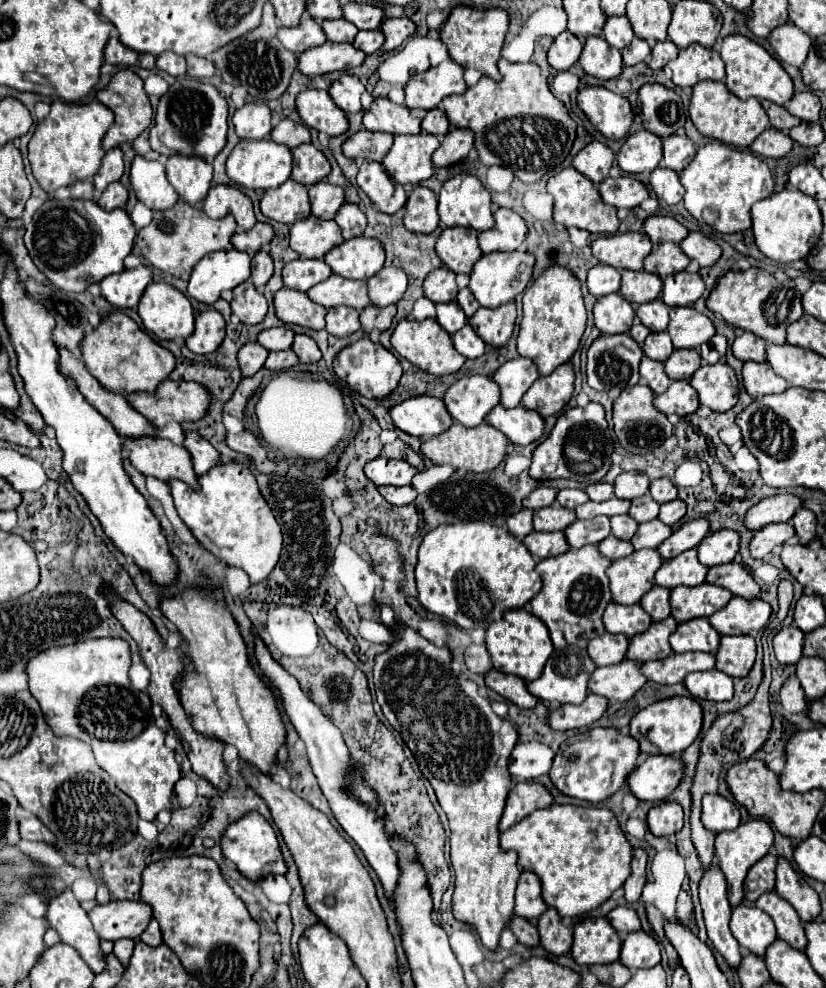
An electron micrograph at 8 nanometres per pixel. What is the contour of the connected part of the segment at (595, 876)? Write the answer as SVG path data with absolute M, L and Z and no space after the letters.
M551 804L547 808L535 810L525 816L521 822L511 826L511 830L501 834L503 850L517 850L519 866L523 870L531 870L541 878L543 900L547 906L557 908L559 916L583 916L595 908L599 908L613 890L621 888L631 874L629 862L633 858L633 848L621 830L615 814L607 808L597 806L575 806L575 804Z

